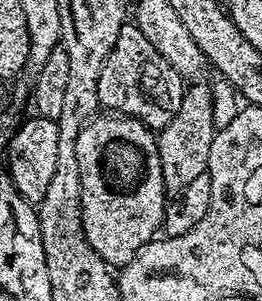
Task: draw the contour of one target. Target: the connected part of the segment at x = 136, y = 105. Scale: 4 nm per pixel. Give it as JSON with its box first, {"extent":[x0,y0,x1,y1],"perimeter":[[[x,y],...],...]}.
{"extent":[99,22,186,130],"perimeter":[[[129,22],[119,30],[119,38],[115,38],[115,46],[111,54],[107,54],[107,62],[103,62],[103,74],[99,74],[99,102],[101,108],[110,113],[130,116],[151,129],[160,130],[171,122],[171,118],[175,118],[186,87],[186,81],[173,69],[171,62],[167,62],[167,58],[163,58],[163,54],[151,46],[143,30],[139,30],[136,23]]]}

